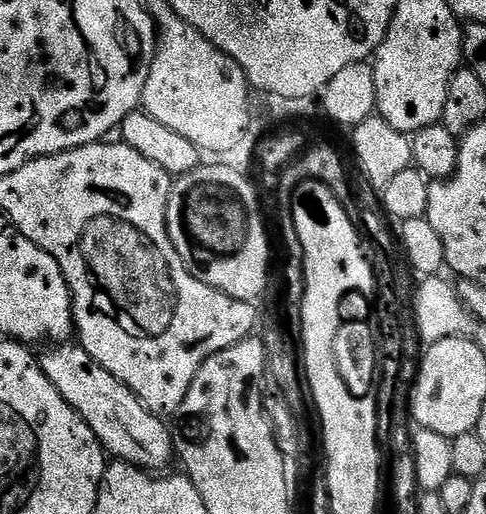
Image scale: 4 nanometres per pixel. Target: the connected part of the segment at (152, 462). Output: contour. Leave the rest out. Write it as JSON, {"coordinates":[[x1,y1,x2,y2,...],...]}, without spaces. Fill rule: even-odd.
{"coordinates":[[61,344,49,348,45,355,40,355,41,371,55,384,55,388,77,410,95,432,101,446,114,459,130,462,141,470,165,472,175,462,173,434,164,426,158,415,150,412,135,395,127,389,111,372,107,372,95,361,80,344]]}

